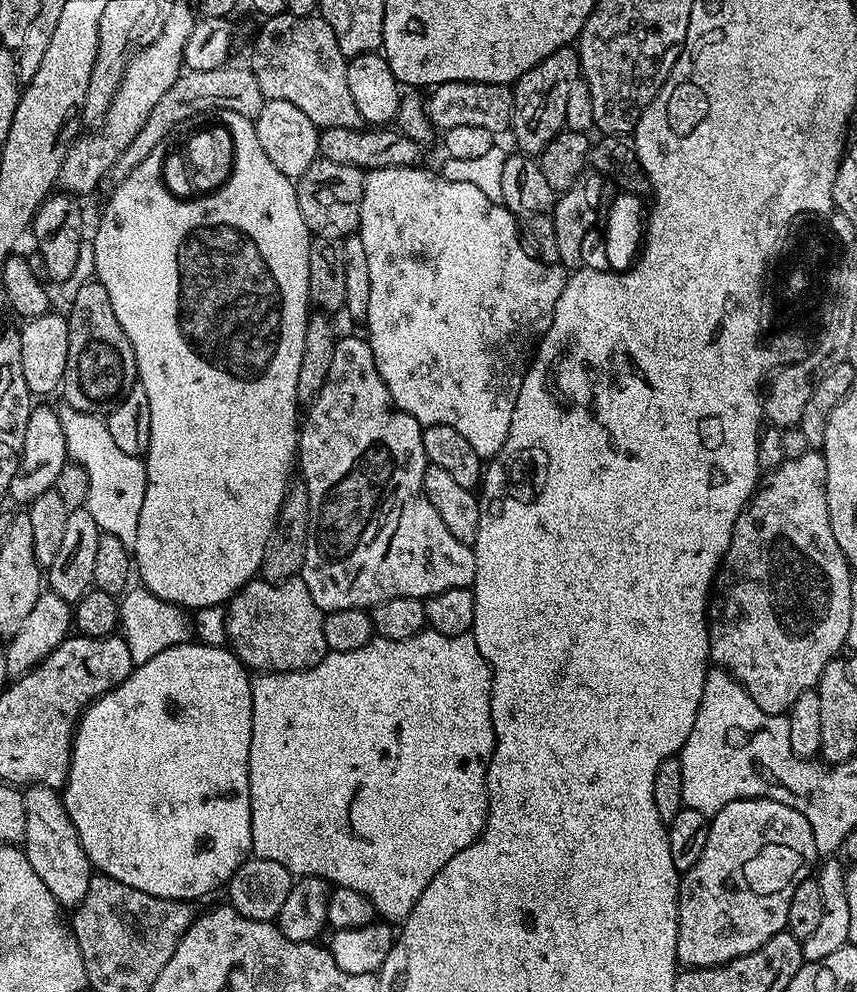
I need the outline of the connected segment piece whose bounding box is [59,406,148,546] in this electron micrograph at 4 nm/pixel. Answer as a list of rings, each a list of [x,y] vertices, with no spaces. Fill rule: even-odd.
[[[67,406],[59,409],[62,434],[66,438],[68,459],[80,465],[88,478],[88,503],[101,533],[114,534],[122,543],[135,545],[138,534],[138,518],[142,510],[142,498],[148,485],[148,469],[138,456],[125,454],[110,438],[107,423],[99,415],[76,412]]]

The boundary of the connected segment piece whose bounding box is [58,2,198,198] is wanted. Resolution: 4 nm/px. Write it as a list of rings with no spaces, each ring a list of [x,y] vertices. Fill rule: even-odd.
[[[173,3],[170,14],[166,18],[166,26],[162,26],[162,34],[154,38],[150,46],[132,57],[126,66],[126,74],[122,74],[122,82],[106,110],[104,119],[99,121],[93,132],[77,135],[68,147],[66,158],[62,162],[62,170],[58,181],[59,187],[65,193],[75,194],[84,198],[87,192],[92,192],[104,180],[107,172],[115,169],[118,158],[130,142],[134,142],[134,134],[146,126],[146,118],[150,118],[150,110],[158,106],[162,94],[174,86],[176,79],[182,74],[184,68],[184,51],[186,40],[198,23],[197,13],[188,4]]]

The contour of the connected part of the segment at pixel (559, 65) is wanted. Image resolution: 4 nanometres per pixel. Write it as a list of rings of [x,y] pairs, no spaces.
[[[575,47],[559,48],[541,64],[535,64],[517,78],[512,88],[512,127],[510,136],[516,139],[521,153],[538,154],[558,133],[566,128],[566,101],[581,83],[580,54]]]

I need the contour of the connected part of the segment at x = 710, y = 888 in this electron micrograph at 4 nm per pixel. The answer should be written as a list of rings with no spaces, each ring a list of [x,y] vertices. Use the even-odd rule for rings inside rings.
[[[763,798],[759,800],[735,800],[726,806],[722,806],[722,810],[718,810],[715,816],[711,817],[710,834],[706,838],[706,850],[702,850],[702,858],[698,858],[698,862],[694,862],[694,866],[690,866],[690,870],[686,870],[680,877],[677,961],[685,969],[716,968],[718,965],[730,962],[734,958],[750,954],[761,948],[766,942],[770,942],[770,938],[774,938],[774,934],[787,929],[790,898],[794,898],[794,890],[798,890],[798,886],[802,881],[813,875],[817,864],[818,853],[814,846],[814,830],[810,830],[810,822],[798,810],[794,810],[782,802],[774,802]]]

